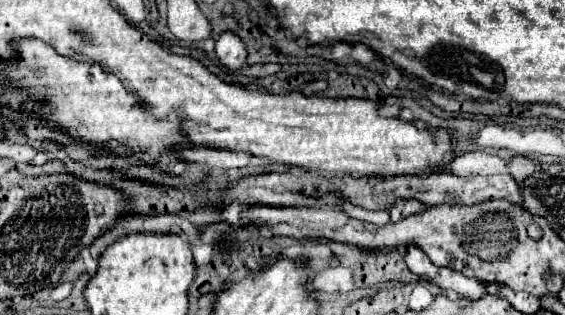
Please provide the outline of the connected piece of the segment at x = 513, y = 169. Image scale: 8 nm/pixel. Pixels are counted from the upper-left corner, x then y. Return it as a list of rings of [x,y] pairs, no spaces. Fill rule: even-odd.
[[[516,156],[516,158],[508,164],[508,170],[510,170],[510,174],[514,176],[514,180],[524,182],[526,176],[530,176],[530,174],[534,172],[534,164],[532,164],[526,156]]]

